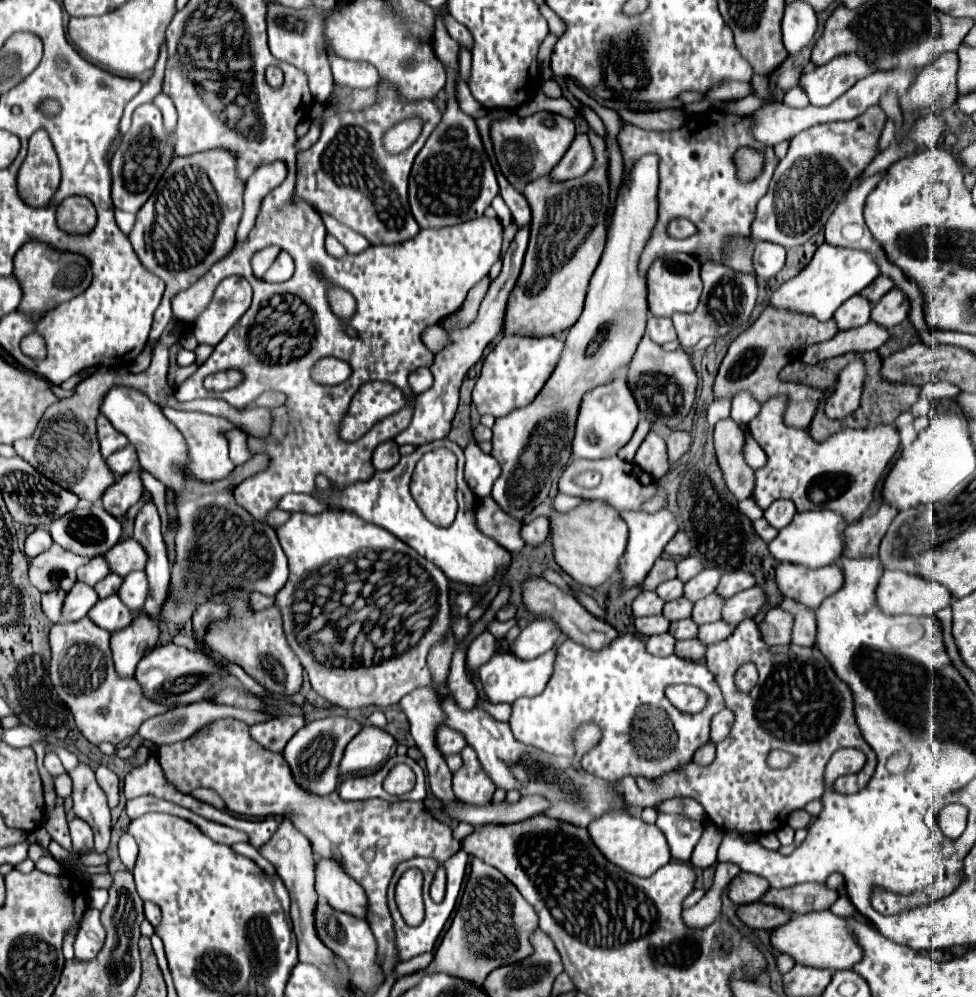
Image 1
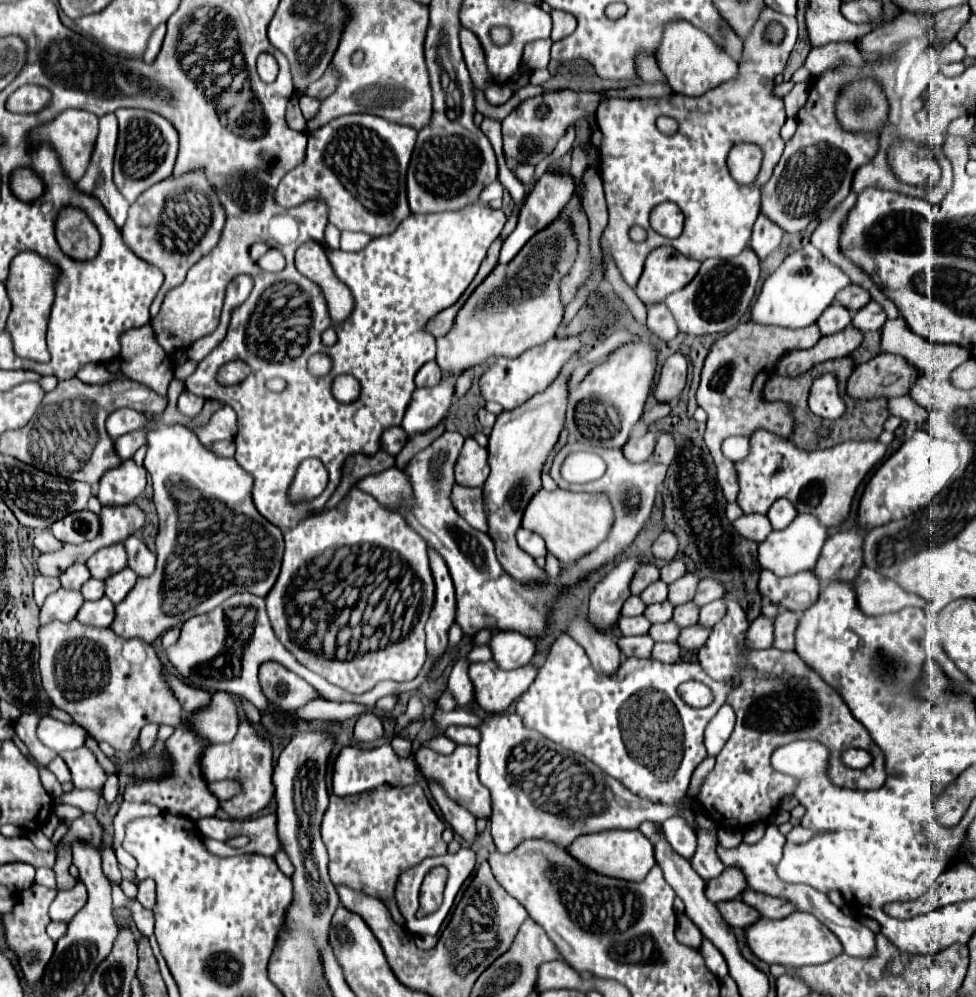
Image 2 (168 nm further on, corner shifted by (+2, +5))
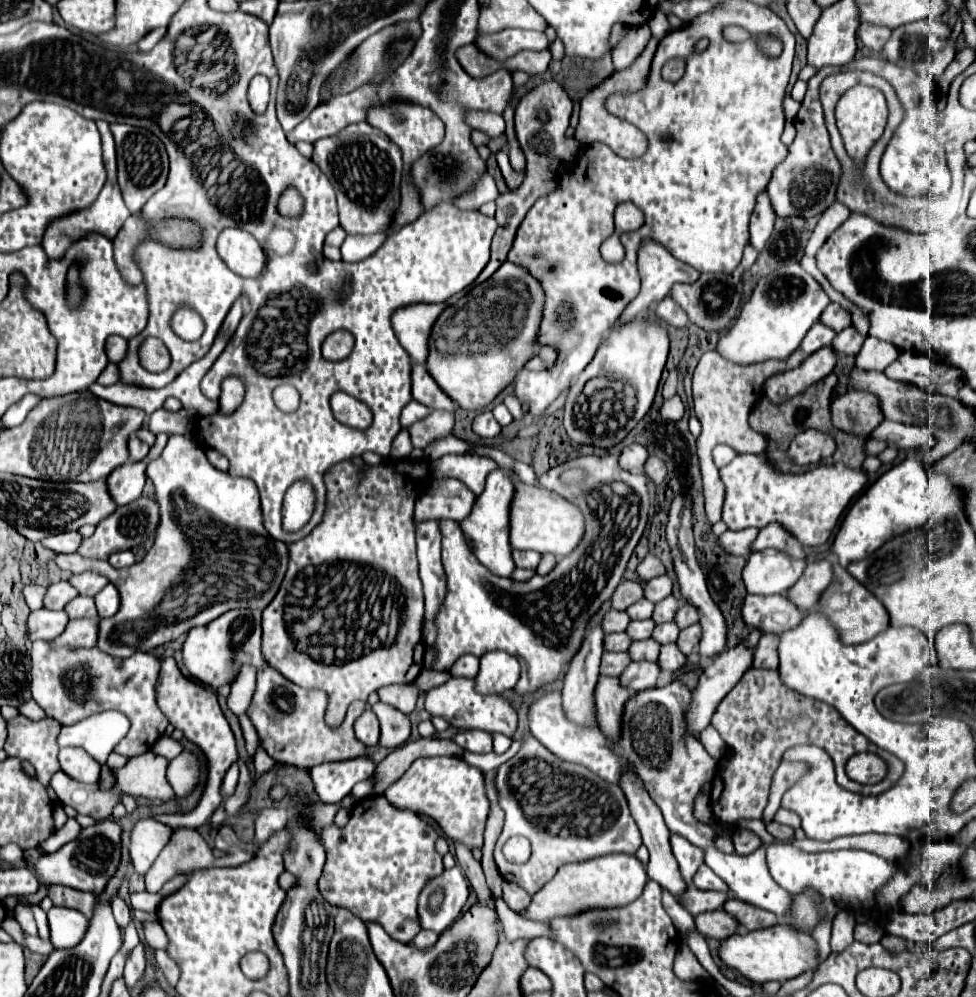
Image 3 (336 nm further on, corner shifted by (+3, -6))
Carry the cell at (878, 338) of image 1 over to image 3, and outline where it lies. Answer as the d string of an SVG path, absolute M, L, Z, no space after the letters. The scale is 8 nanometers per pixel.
M831 346L817 350L815 354L807 356L801 366L771 376L765 382L765 396L771 398L771 402L779 404L787 398L793 398L795 394L801 394L807 386L831 374L837 364L837 358L839 354Z

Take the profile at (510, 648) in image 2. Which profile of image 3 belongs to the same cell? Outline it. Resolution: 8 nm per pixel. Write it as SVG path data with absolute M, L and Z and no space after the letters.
M493 650L481 656L481 668L475 682L477 690L483 694L505 694L517 686L519 676L521 666L517 658L503 650Z

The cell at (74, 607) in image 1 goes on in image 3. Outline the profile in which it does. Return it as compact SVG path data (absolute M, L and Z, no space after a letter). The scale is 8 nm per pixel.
M41 608L29 614L27 628L31 640L55 640L67 628L69 616L65 610Z

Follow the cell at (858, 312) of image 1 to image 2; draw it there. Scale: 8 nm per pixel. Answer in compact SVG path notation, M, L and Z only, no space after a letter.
M832 305L832 307L826 307L824 309L824 313L816 321L816 325L820 327L820 333L822 335L832 335L832 333L838 333L844 327L848 327L850 325L850 319L852 319L852 315L844 307Z

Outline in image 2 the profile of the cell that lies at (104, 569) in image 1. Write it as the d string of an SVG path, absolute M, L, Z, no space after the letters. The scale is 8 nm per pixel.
M72 565L64 575L60 575L60 585L64 589L80 589L90 579L90 571L86 565Z

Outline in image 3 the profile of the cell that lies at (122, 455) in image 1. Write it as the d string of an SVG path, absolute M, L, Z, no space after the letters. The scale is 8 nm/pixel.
M129 438L129 460L131 462L139 462L147 456L149 452L149 444L137 440L137 438Z

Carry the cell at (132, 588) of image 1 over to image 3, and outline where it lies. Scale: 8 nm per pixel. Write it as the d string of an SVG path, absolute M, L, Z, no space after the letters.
M107 584L99 594L95 594L95 604L101 618L111 618L119 610L119 590L115 584Z

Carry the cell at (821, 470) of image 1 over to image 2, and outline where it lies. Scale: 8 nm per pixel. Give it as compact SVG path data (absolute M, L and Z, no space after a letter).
M760 429L750 437L750 453L744 459L734 461L738 483L740 483L740 493L736 503L744 513L768 513L770 505L776 499L784 497L796 507L798 513L816 515L816 519L820 519L824 527L838 527L850 513L850 505L858 485L868 475L868 471L882 461L884 453L886 453L886 445L880 441L844 441L824 451L802 451L794 447L790 439L780 439L778 435Z

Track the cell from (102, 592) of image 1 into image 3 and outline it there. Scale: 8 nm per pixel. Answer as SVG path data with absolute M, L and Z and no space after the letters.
M77 596L75 600L71 600L67 606L67 614L69 618L83 618L83 616L97 616L97 608L95 608L95 600L87 598L87 596Z

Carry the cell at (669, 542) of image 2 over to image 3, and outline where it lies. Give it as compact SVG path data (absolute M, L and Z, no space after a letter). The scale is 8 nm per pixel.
M647 554L647 556L643 558L643 562L637 566L637 574L639 574L643 580L651 580L651 578L655 578L655 576L665 574L665 566L663 566L663 562L661 562L657 556Z

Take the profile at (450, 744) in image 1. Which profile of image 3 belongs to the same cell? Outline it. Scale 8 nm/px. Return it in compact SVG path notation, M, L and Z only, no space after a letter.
M459 730L455 734L455 744L459 744L463 750L469 752L491 752L493 750L493 742L491 742L491 734L481 732L481 730Z

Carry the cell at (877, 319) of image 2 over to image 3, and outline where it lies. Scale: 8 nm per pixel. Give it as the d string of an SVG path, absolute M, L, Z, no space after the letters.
M849 326L847 330L841 330L833 340L833 350L837 354L857 354L865 342L865 336L857 332L857 328Z

